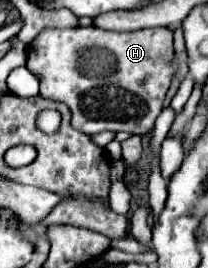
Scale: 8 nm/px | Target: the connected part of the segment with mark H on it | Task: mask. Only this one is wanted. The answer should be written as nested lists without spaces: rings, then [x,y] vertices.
[[[47,28],[29,46],[27,68],[41,74],[41,96],[65,102],[73,112],[75,130],[99,134],[103,130],[147,134],[159,112],[163,110],[165,94],[171,86],[173,70],[173,32],[169,28],[145,28],[135,32],[113,32],[101,28]]]

